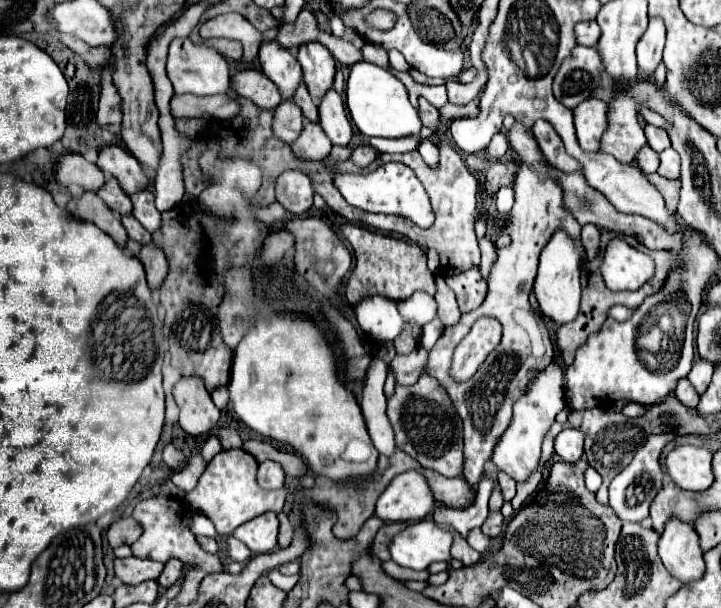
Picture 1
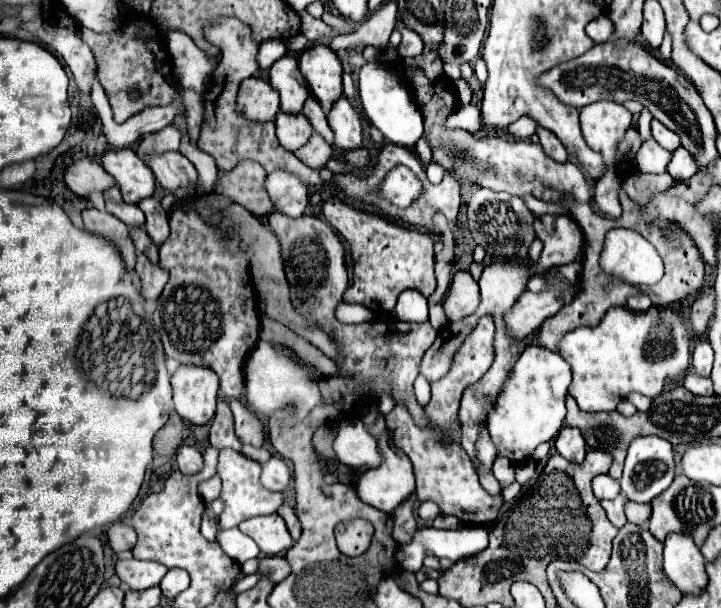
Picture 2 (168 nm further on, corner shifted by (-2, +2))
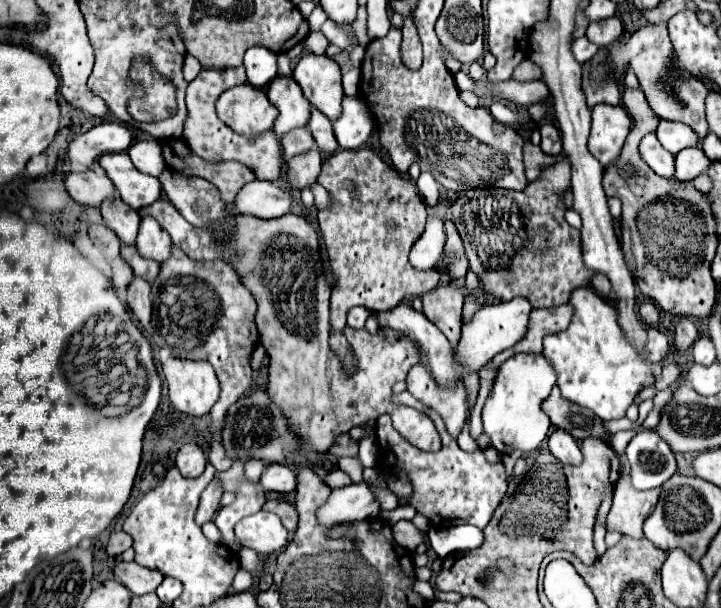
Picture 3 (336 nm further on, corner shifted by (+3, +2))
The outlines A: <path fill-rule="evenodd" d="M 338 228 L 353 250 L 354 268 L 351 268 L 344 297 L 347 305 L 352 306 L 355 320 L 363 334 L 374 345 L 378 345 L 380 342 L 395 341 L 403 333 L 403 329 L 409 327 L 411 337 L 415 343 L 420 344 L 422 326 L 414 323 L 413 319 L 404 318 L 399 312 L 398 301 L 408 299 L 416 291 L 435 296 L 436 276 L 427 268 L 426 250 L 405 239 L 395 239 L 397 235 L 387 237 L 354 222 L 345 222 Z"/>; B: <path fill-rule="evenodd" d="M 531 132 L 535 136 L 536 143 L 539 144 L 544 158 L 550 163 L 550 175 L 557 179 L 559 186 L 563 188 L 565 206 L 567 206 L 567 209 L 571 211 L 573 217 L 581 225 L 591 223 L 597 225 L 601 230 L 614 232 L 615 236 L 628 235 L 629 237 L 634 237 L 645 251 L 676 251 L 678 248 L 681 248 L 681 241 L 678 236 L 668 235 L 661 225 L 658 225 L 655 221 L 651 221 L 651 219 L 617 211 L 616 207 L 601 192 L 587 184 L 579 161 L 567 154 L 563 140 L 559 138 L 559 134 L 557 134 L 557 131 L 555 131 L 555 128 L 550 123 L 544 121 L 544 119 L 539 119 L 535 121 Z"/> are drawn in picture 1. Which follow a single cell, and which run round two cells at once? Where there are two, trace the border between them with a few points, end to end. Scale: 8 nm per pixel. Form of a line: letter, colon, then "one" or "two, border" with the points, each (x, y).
A: two, border (397, 302), (376, 293), (369, 294), (351, 305)
B: two, border (550, 166), (552, 165), (558, 170), (567, 173), (581, 172)

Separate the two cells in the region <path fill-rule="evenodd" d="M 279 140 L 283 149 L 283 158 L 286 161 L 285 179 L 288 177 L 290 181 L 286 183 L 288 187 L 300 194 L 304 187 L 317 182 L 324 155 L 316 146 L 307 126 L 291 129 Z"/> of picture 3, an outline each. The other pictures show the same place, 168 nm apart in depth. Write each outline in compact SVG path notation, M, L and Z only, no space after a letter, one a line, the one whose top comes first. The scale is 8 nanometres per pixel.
M307 126L291 129L291 131L282 135L282 138L279 138L279 140L285 161L295 155L309 151L316 145L312 133L310 133Z
M316 145L309 151L287 160L285 162L285 179L288 177L288 181L290 181L290 183L286 182L288 187L300 194L304 187L315 184L318 174L321 172L323 160L324 155Z

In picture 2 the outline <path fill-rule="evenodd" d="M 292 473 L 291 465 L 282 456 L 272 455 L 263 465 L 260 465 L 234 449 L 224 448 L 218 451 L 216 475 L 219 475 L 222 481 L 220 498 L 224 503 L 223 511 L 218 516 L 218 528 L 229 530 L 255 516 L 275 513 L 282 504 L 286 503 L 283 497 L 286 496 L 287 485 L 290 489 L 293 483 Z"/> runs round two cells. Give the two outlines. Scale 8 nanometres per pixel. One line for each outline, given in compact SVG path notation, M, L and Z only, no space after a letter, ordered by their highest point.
M224 448L218 451L217 474L222 481L222 491L220 498L224 503L224 508L218 516L218 528L229 530L238 527L240 523L247 519L259 515L271 515L280 506L286 503L285 493L269 491L260 483L262 465L245 457L240 451L231 448Z
M272 455L262 465L260 483L269 491L287 493L285 490L287 485L289 485L290 489L293 483L292 473L293 469L291 469L291 465L287 463L287 460L282 456Z

